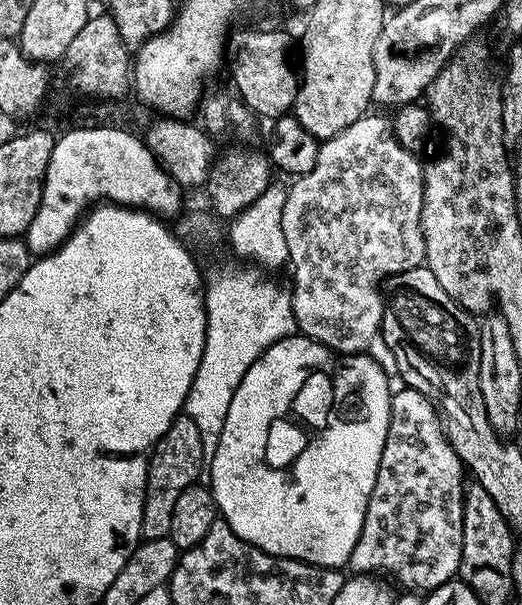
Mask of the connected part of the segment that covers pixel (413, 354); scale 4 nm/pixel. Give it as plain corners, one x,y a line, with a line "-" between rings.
421,264
410,268
401,274
393,274
386,282
386,297
384,300
384,319
380,321
379,337
382,339
386,348
390,348
390,352
394,352
394,360
396,361
396,374
401,378
403,385
409,390
417,390
422,392
422,396
426,396
434,403
444,428
444,435
448,437
448,442
454,448
454,452
459,456
460,461
464,462
468,456
474,456
476,452
484,450
486,446
492,450
494,456
500,456
504,452
505,439
496,433
495,428
490,424
490,420
486,416
486,408
482,400
482,392
480,391
480,361
482,360
482,344
480,343
480,323
467,310
456,303
454,299
446,292
446,288
442,288
442,284
438,284
438,280
434,280
434,272
428,270
427,265

